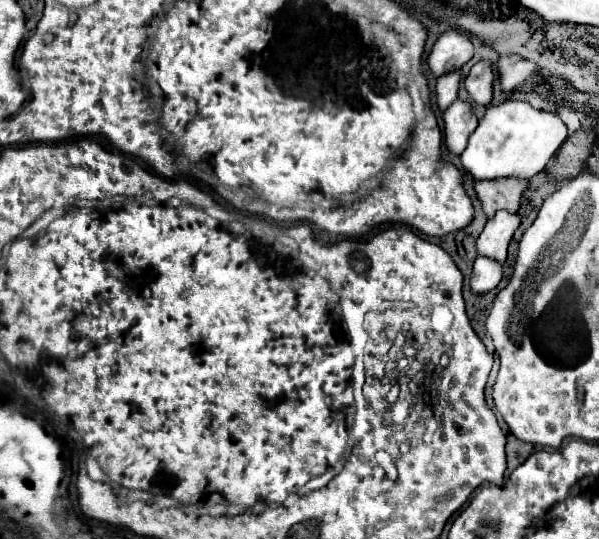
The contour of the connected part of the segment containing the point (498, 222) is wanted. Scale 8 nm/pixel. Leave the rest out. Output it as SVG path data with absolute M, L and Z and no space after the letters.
M497 212L483 228L483 232L477 238L477 254L491 258L499 264L505 262L507 258L507 246L511 242L513 232L519 226L519 214L509 214L509 212Z

